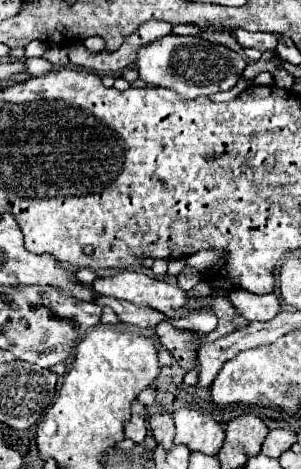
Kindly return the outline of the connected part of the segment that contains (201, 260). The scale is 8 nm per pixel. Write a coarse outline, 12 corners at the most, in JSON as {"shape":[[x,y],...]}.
{"shape":[[199,250],[185,262],[197,270],[217,264],[221,250]]}

